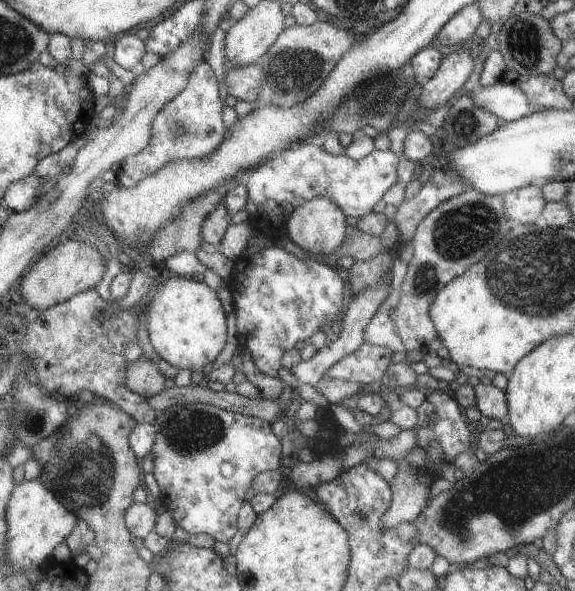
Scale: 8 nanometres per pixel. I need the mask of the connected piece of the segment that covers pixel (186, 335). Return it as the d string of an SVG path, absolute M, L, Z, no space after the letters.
M175 276L158 284L146 308L147 327L154 350L180 367L197 372L215 363L229 341L229 315L221 303L221 297L204 281L187 276Z

